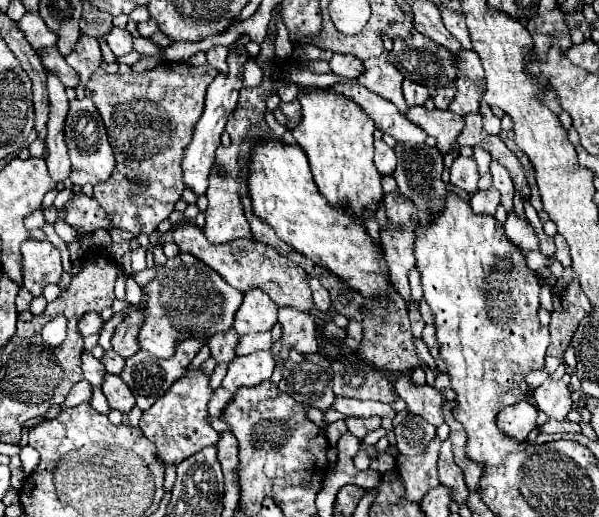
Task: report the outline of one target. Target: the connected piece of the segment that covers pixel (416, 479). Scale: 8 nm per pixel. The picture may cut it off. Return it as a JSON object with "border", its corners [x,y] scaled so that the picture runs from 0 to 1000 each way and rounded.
{"border":[[[725,845],[721,861],[708,868],[708,876],[674,884],[664,880],[661,888],[661,907],[671,919],[671,930],[678,938],[678,957],[674,965],[681,969],[705,969],[705,961],[735,938],[731,930],[731,876],[735,876],[738,849]]]}

